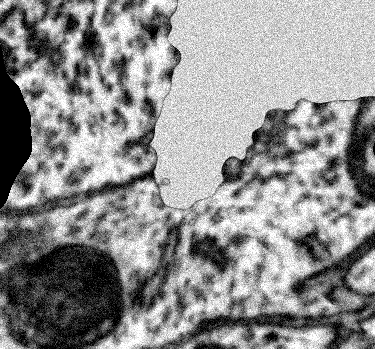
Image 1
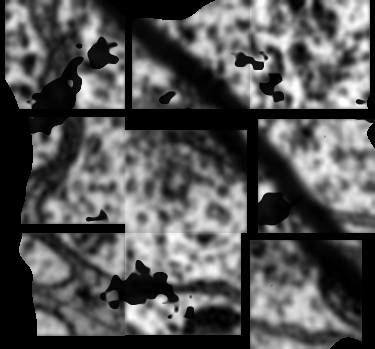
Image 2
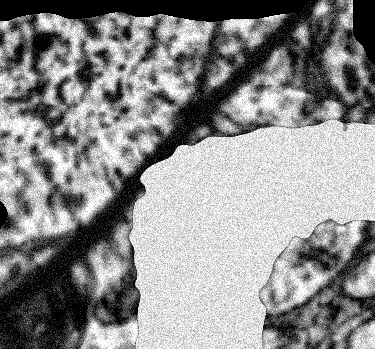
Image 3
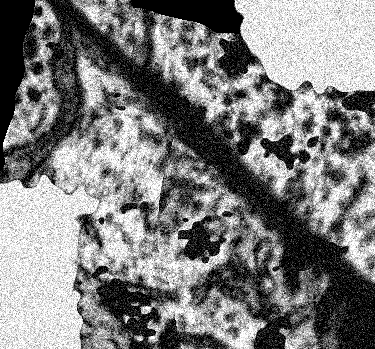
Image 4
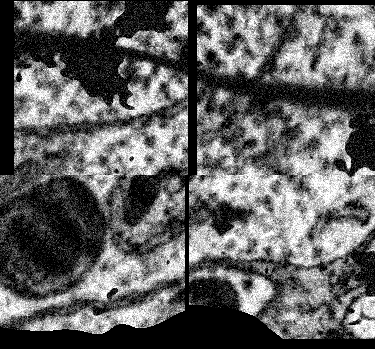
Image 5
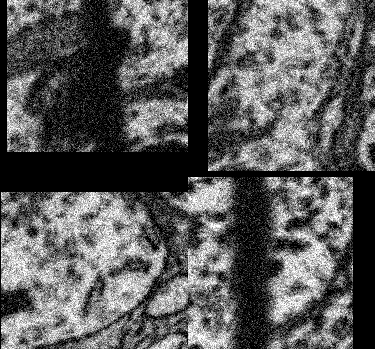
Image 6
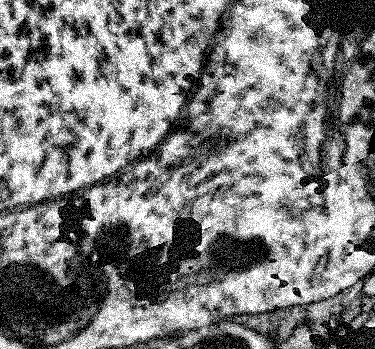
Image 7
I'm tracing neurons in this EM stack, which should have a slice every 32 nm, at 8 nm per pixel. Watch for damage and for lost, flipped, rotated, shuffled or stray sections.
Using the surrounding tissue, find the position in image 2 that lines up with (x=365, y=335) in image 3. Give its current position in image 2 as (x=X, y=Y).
(x=57, y=323)

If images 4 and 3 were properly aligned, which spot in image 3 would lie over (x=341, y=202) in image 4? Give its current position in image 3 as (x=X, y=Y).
(x=50, y=163)

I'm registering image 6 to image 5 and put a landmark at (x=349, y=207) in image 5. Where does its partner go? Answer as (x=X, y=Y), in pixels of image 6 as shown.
(x=128, y=263)

